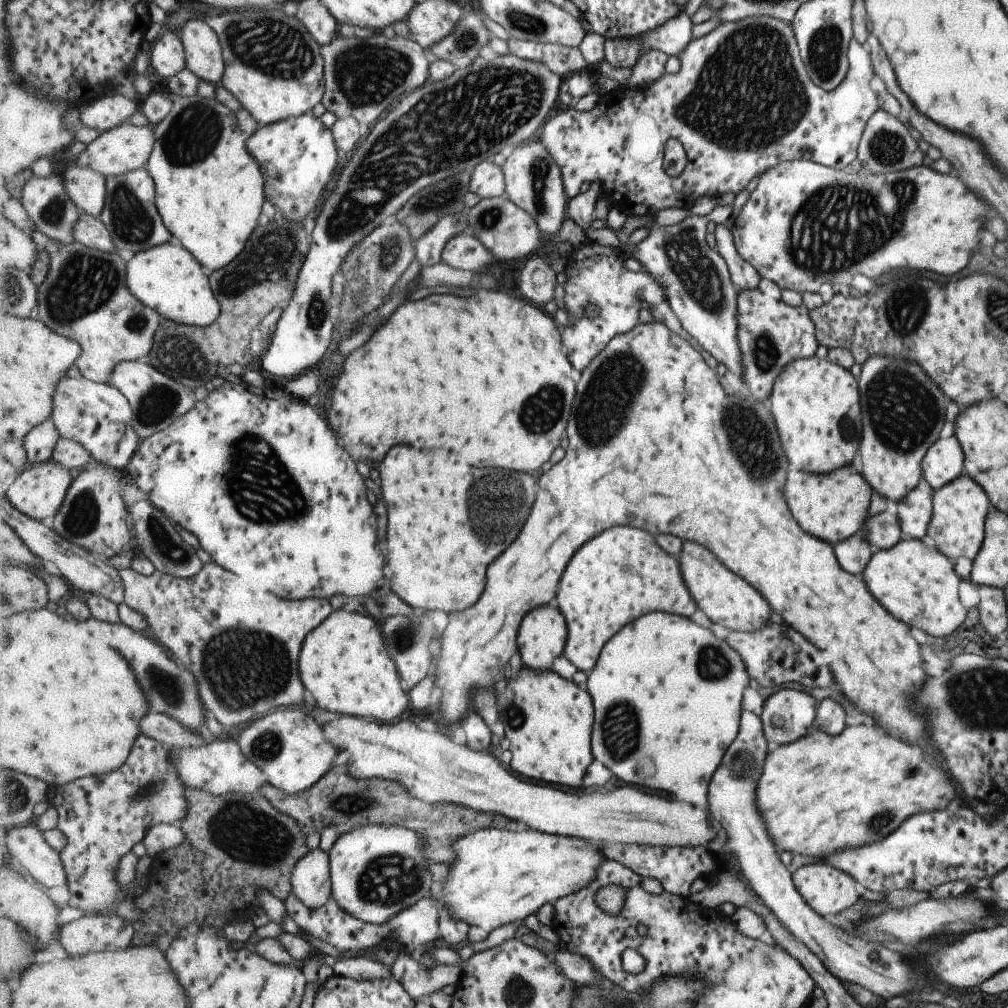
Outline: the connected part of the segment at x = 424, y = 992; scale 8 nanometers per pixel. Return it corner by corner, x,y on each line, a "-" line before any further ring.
407,952
399,955
390,968
392,976
397,978
416,1002
428,1003
433,992
443,990
443,986
457,986
463,976
463,966
441,965
427,968

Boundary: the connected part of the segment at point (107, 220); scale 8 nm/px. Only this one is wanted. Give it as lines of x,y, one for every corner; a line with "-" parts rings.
147,167
128,174
107,177
107,200
100,220
110,231
113,242
119,250
137,254
155,246
176,242
163,222
156,205
156,184

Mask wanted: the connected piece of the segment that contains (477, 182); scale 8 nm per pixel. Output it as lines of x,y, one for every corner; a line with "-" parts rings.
491,162
480,163
472,170
470,184
471,191
481,196
481,200
506,195
506,173
502,166

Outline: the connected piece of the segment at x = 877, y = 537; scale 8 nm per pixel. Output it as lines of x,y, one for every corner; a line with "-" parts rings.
892,505
872,521
867,520
865,530
867,532
864,539
869,546
875,546
877,549
889,549
903,538
896,508

